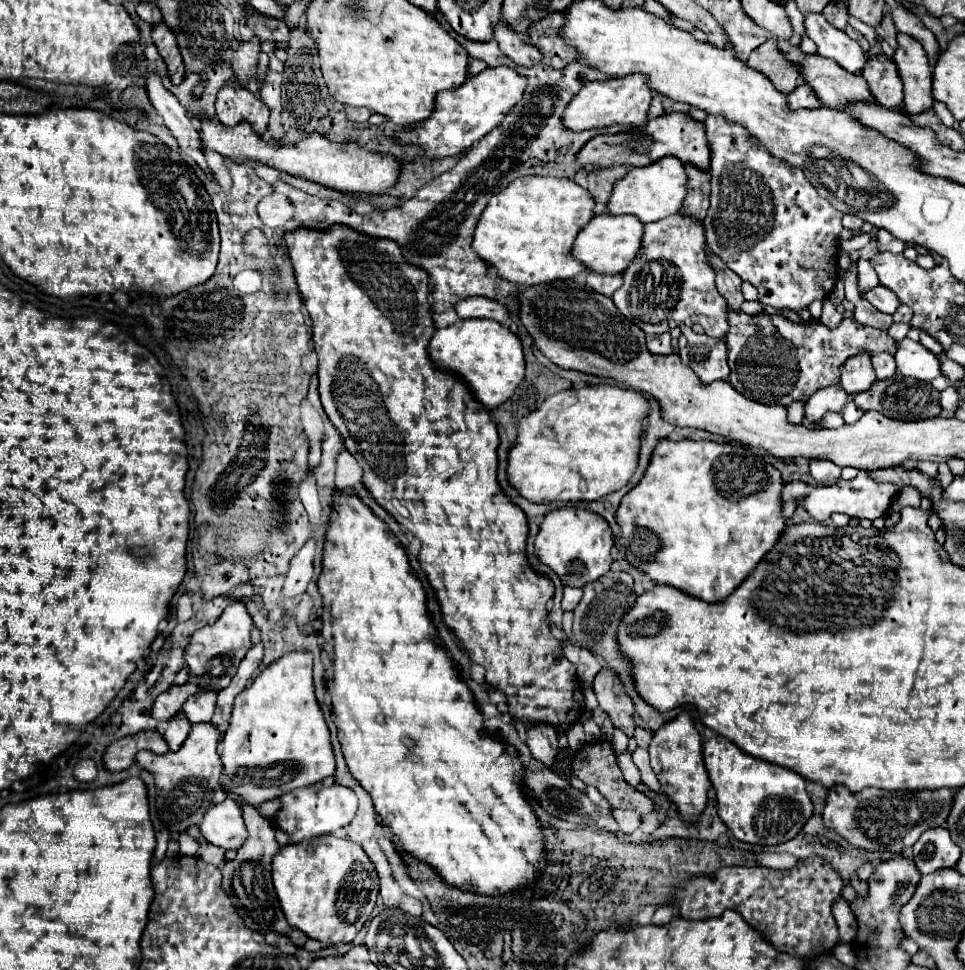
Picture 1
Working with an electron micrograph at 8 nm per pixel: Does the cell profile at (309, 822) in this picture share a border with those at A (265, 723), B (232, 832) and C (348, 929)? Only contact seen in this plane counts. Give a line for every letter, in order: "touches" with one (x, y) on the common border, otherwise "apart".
A: touches (295, 788)
B: apart
C: touches (312, 838)

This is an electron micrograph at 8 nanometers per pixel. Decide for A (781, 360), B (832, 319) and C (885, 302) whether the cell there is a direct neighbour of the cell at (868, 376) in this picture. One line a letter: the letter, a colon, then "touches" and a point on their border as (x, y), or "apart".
A: touches (848, 359)
B: apart
C: apart

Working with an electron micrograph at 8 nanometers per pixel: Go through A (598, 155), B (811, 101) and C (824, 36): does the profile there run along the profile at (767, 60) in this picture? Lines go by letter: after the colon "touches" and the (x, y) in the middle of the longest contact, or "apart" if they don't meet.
A: apart
B: touches (794, 89)
C: apart

